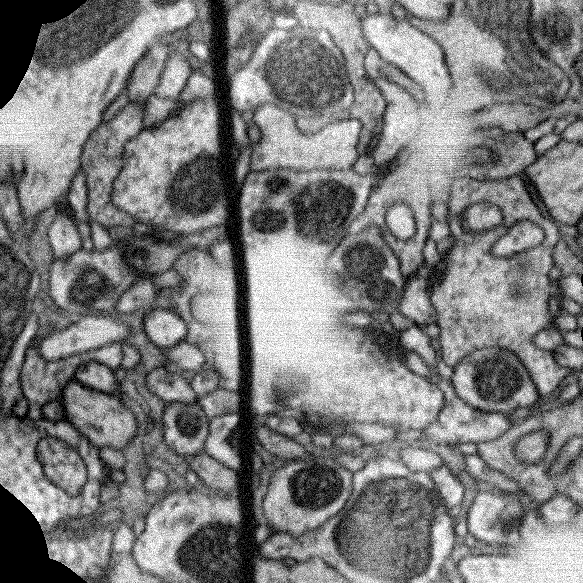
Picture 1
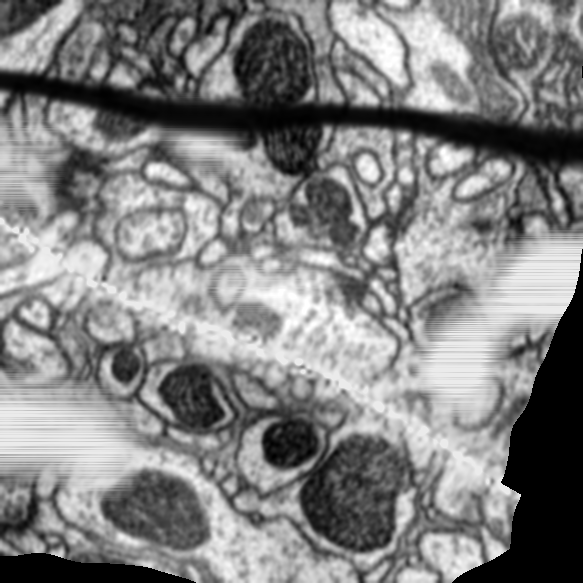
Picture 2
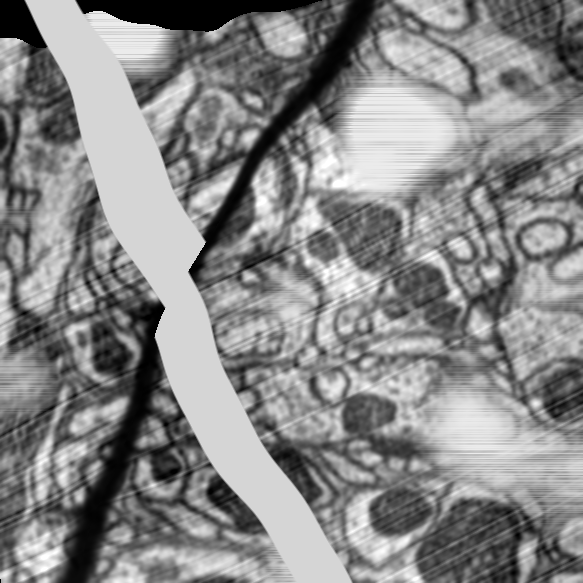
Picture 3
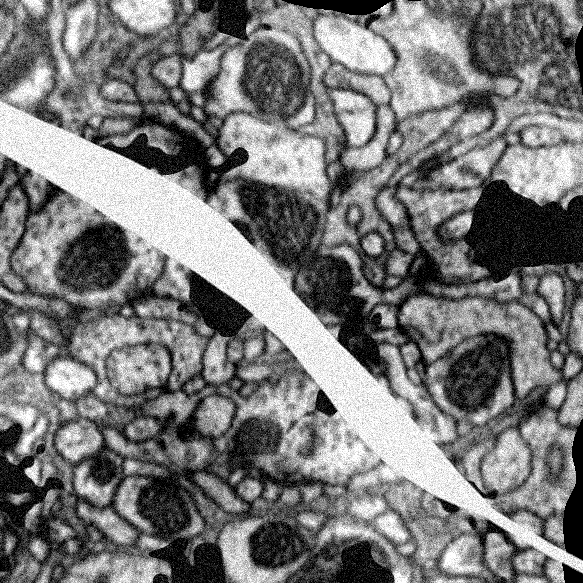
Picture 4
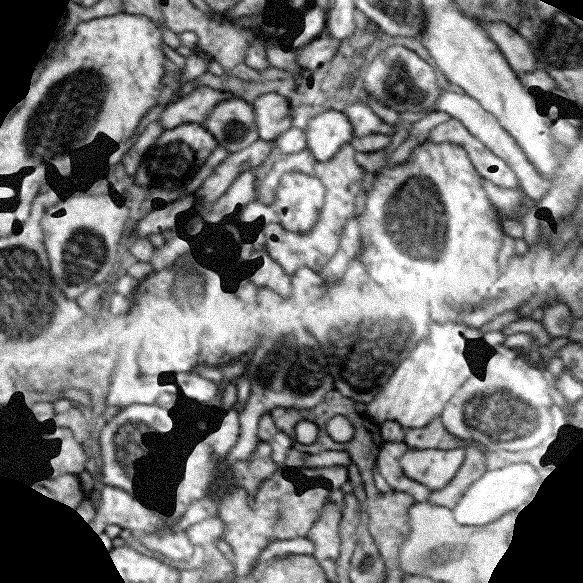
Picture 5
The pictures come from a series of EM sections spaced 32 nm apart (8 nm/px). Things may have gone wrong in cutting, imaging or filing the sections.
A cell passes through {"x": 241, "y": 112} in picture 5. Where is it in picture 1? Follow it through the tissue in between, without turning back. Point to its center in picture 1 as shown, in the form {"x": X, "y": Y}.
{"x": 185, "y": 425}

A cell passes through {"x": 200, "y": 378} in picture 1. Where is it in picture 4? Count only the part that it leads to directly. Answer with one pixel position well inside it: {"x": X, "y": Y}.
{"x": 141, "y": 428}

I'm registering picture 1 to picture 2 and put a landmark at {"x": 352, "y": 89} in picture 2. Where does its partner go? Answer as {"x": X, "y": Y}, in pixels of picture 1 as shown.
{"x": 388, "y": 95}

